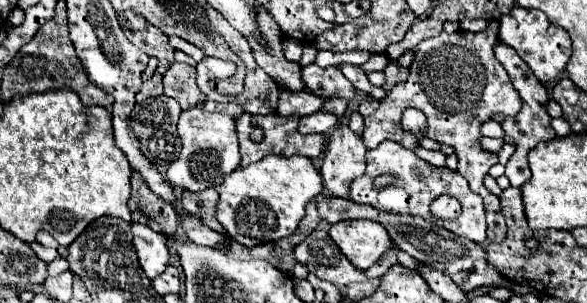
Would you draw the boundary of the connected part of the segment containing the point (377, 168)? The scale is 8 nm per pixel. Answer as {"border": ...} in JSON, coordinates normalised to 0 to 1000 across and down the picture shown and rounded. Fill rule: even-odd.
{"border":[[[675,465],[647,472],[641,492],[630,492],[624,505],[624,525],[627,525],[624,571],[596,604],[596,637],[589,657],[600,657],[603,670],[624,670],[651,696],[678,696],[678,703],[698,703],[698,710],[716,710],[722,723],[733,723],[736,716],[733,670],[750,644],[767,644],[780,657],[780,670],[787,677],[787,703],[780,710],[780,723],[743,723],[743,743],[753,743],[773,776],[801,789],[807,802],[828,795],[821,657],[818,644],[804,637],[794,591],[780,578],[780,564],[767,564],[763,551],[739,551],[719,531],[716,518],[709,518],[705,498],[678,479]]]}

